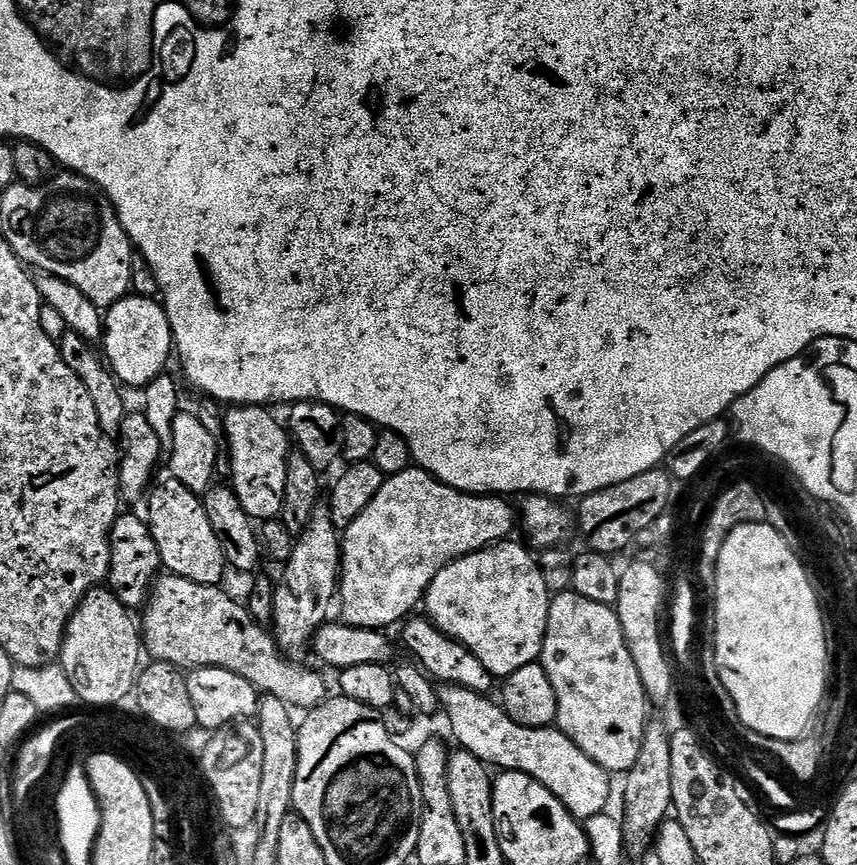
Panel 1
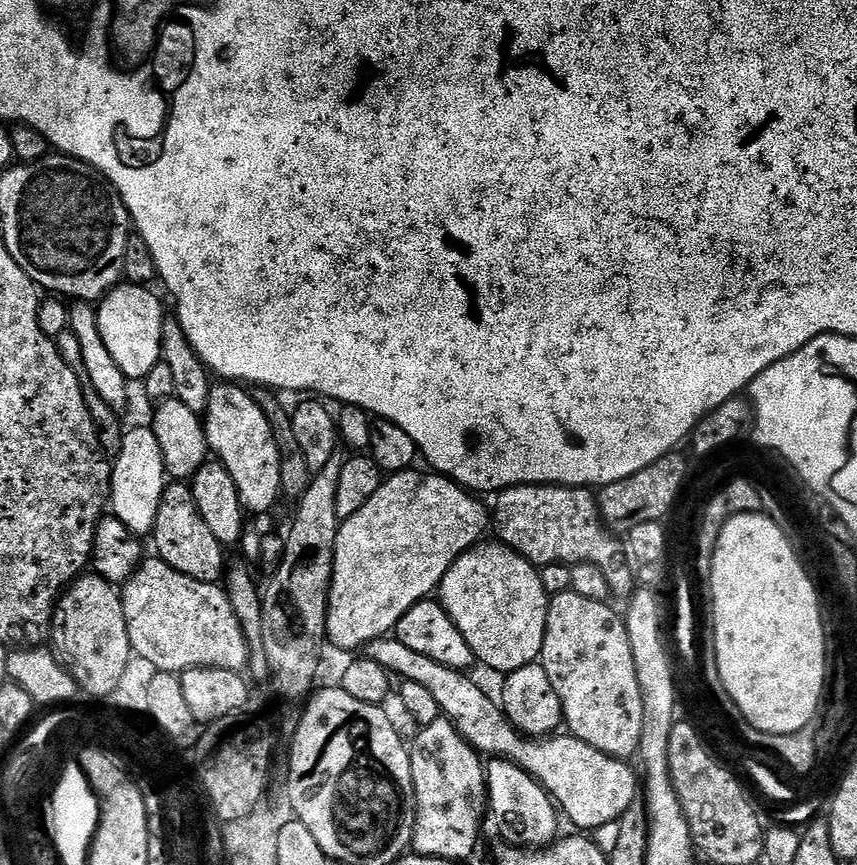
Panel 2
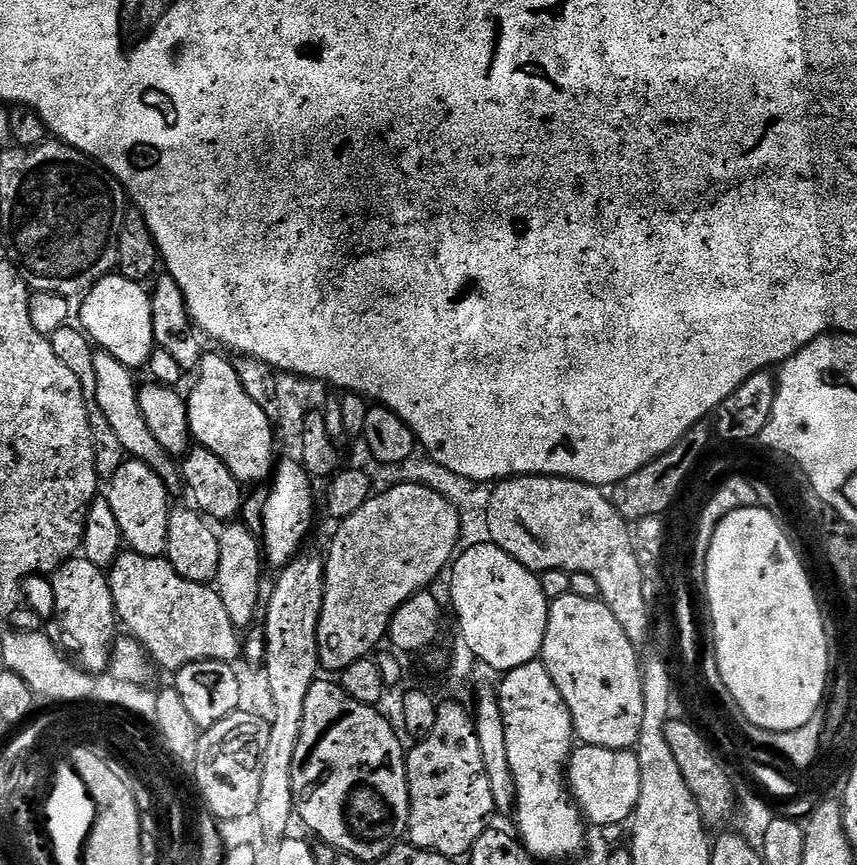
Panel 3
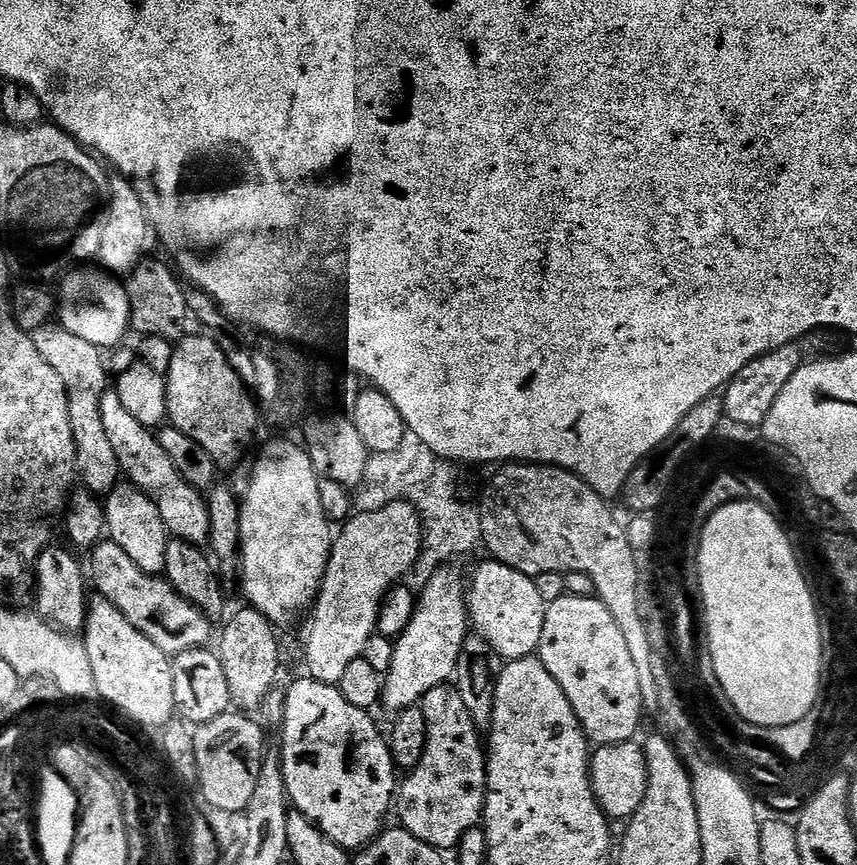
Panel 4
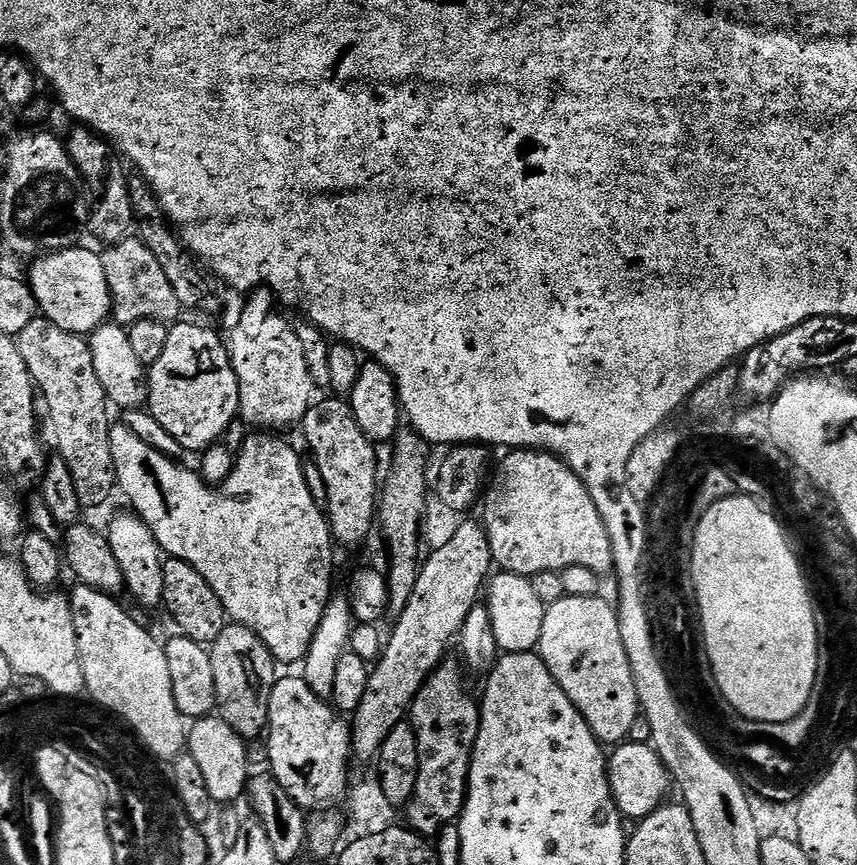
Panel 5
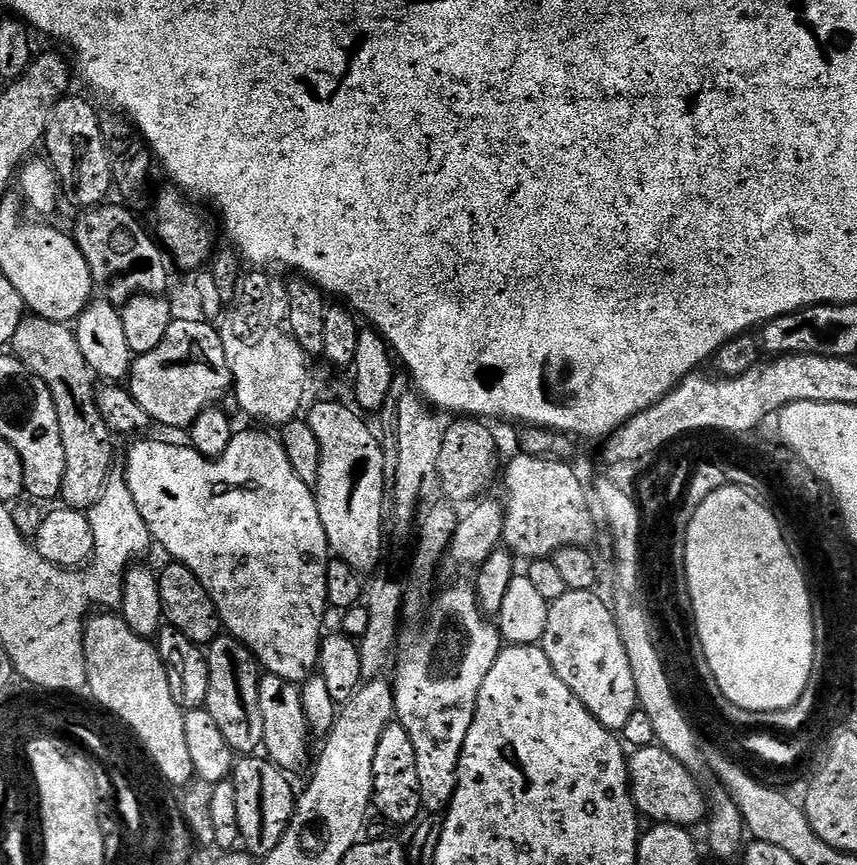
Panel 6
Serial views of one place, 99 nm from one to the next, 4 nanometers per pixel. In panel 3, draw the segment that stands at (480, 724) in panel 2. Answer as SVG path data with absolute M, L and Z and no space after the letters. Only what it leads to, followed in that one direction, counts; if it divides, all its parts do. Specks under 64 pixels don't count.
M585 743L573 747L566 765L566 787L581 817L589 825L597 824L598 827L604 828L607 824L631 821L640 789L638 758L635 751L603 748Z

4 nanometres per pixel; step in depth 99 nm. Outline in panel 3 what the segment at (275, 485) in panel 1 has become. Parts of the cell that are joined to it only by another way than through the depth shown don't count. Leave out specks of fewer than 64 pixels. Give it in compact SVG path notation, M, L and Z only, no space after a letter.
M205 355L194 377L192 393L186 396L191 439L199 447L212 451L241 485L260 484L264 479L265 483L274 472L273 424L267 411L256 404L246 390L242 390L231 359Z

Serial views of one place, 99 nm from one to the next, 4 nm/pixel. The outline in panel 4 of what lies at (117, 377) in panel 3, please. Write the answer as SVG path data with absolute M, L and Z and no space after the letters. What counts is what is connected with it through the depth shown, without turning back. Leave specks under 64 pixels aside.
M115 390L105 392L102 398L102 427L114 446L114 454L120 463L120 471L130 481L133 488L139 488L158 506L158 514L165 528L177 540L186 540L190 544L203 545L208 539L210 518L205 497L192 488L174 468L174 463L163 452L157 437L138 422L122 406Z

